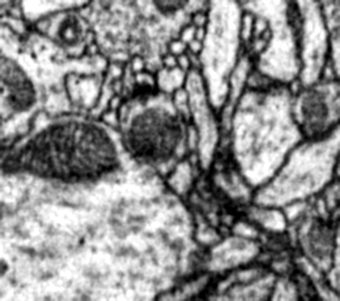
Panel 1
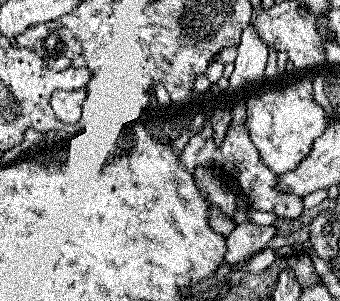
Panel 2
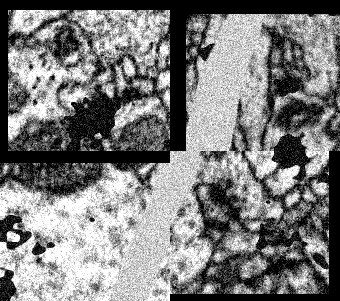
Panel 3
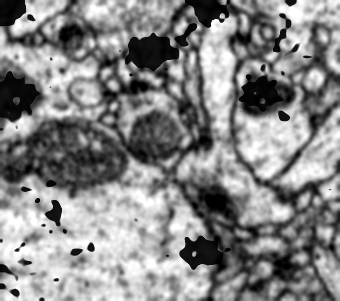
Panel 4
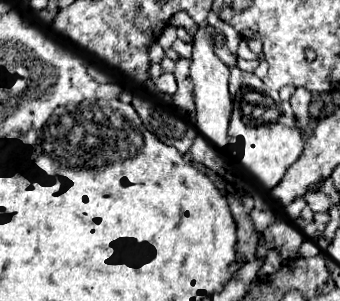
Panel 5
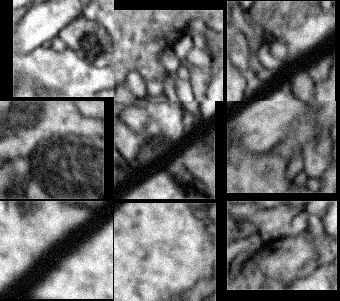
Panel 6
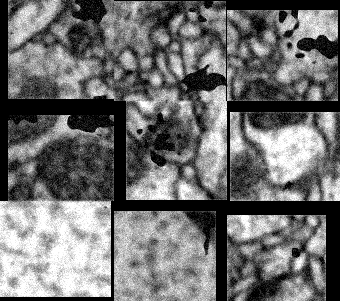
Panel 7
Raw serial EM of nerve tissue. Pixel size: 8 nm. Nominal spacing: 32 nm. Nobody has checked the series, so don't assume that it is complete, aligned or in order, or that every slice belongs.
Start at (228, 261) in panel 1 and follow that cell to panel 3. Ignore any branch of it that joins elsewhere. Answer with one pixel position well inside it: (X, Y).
(233, 244)

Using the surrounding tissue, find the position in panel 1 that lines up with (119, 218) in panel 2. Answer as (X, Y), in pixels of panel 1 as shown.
(113, 235)

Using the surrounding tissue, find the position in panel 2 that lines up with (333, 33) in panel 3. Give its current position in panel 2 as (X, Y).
(323, 43)

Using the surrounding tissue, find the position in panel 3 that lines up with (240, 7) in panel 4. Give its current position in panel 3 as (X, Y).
(270, 25)

